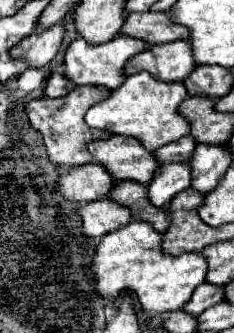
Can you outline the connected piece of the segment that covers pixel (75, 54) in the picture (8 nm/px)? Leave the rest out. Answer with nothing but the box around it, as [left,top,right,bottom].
[64,35,150,89]

